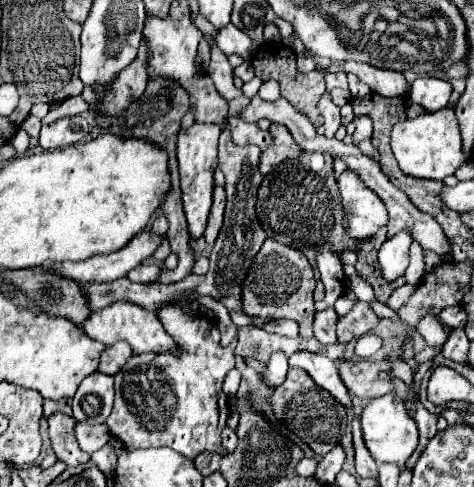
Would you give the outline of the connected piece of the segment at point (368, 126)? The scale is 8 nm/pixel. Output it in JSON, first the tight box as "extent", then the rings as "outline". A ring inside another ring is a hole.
{"extent":[354,116,372,142],"outline":[[[354,116],[354,142],[360,142],[372,134],[372,120],[368,116]]]}

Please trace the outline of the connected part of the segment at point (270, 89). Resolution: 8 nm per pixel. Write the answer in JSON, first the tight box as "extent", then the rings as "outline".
{"extent":[258,80,280,100],"outline":[[[268,80],[268,82],[264,82],[264,84],[260,86],[260,90],[258,90],[258,96],[260,96],[262,100],[276,100],[276,98],[280,98],[278,82],[276,82],[276,80]]]}

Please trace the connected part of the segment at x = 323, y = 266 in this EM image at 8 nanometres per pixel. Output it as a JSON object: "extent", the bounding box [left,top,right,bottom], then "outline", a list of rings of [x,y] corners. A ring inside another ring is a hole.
{"extent":[316,252,344,311],"outline":[[[320,252],[316,258],[320,278],[326,286],[324,300],[316,302],[316,310],[322,311],[333,307],[334,303],[344,294],[344,264],[336,252]]]}

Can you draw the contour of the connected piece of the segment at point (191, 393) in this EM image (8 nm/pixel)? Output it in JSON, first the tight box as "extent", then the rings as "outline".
{"extent":[106,304,234,458],"outline":[[[178,304],[160,308],[158,318],[180,346],[182,356],[136,354],[124,364],[124,370],[114,376],[116,400],[106,420],[110,434],[122,440],[126,450],[170,446],[186,458],[196,458],[206,450],[226,456],[220,434],[230,416],[230,404],[222,392],[222,382],[234,368],[234,352],[220,346],[216,322],[210,318],[188,314]]]}

